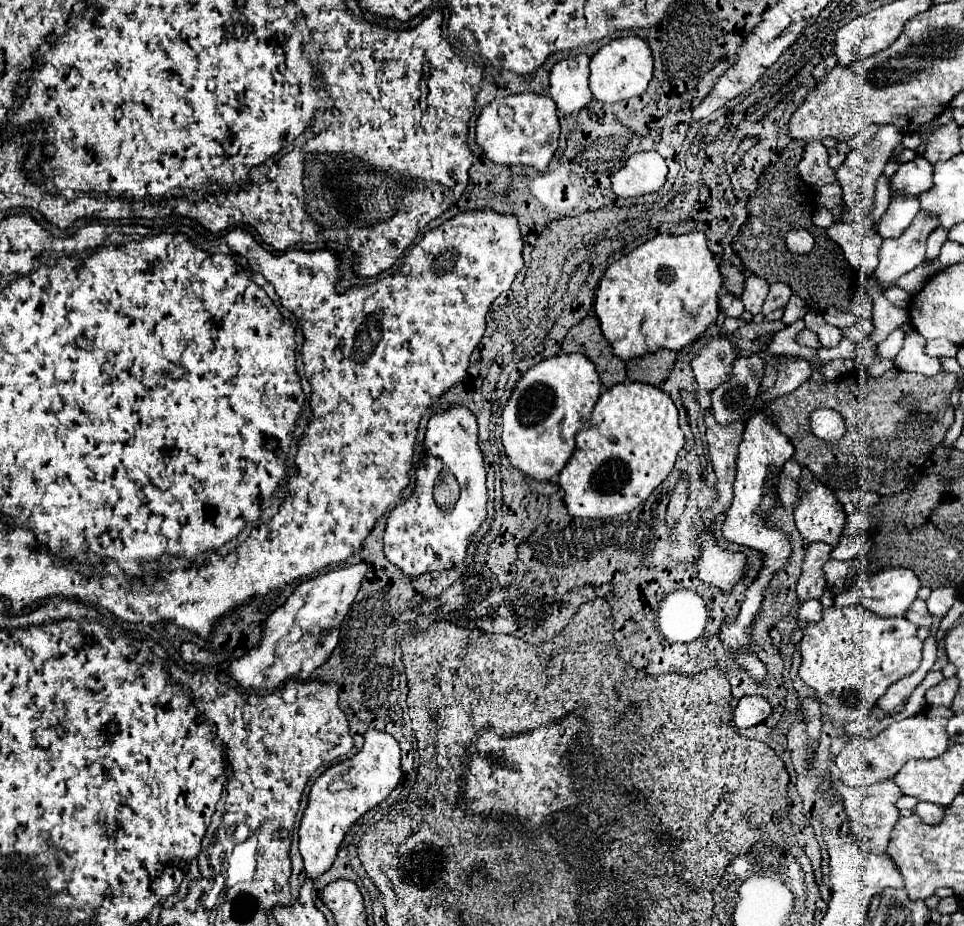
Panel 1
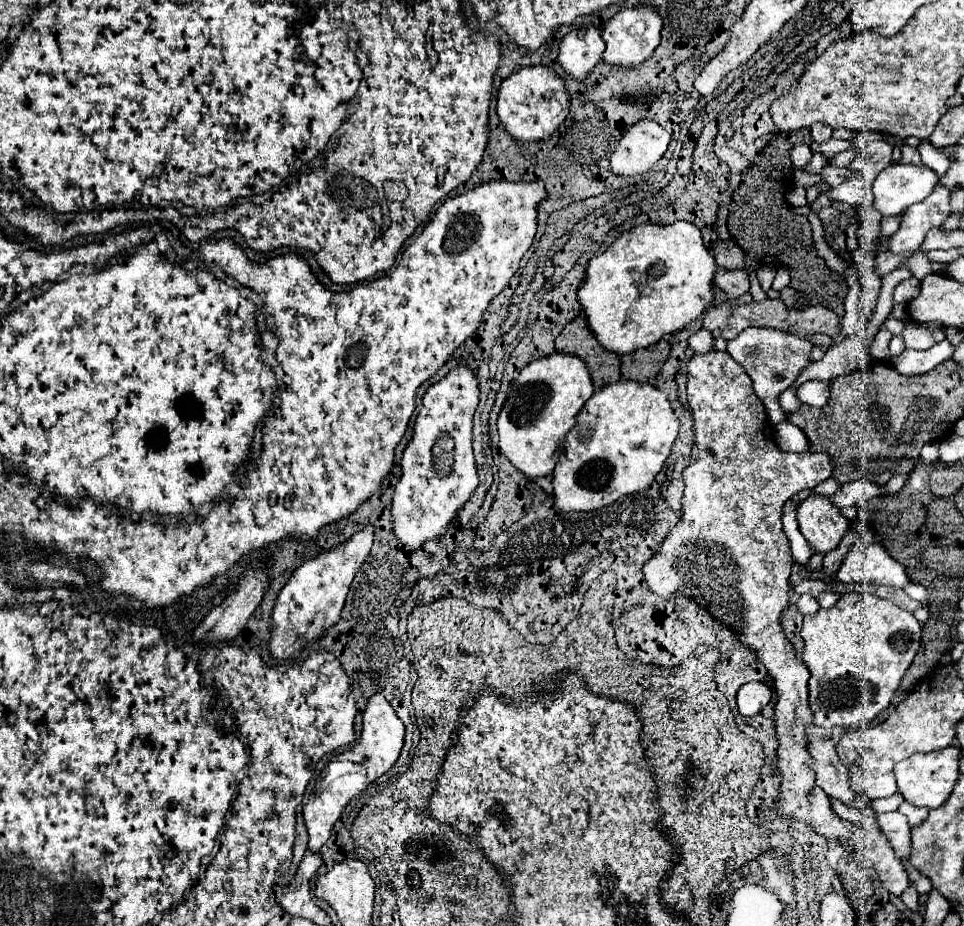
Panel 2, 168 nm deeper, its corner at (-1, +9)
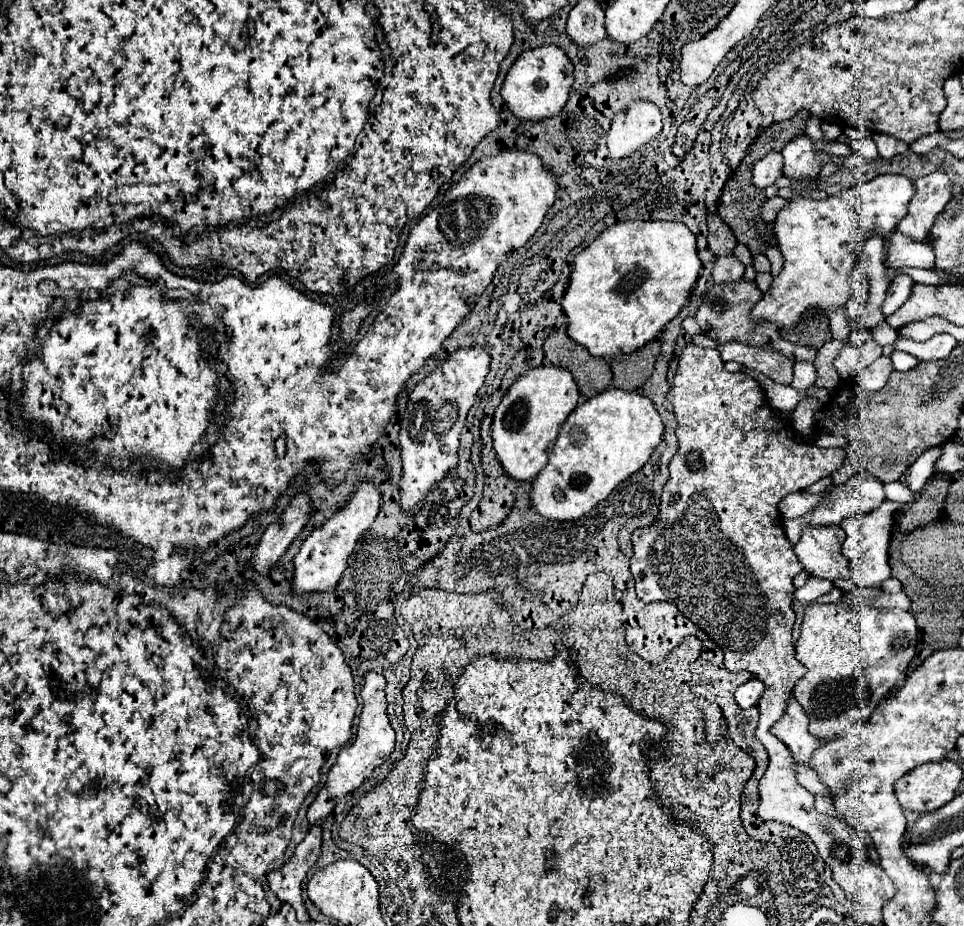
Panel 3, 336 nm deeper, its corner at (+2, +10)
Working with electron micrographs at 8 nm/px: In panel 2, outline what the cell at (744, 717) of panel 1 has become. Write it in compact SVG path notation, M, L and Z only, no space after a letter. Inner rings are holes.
M745 683L737 691L737 707L745 717L757 715L771 701L771 687L761 683Z

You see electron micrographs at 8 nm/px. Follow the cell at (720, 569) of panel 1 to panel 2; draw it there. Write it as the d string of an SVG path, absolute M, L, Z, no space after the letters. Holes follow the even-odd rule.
M711 351L711 353L695 353L689 363L687 363L687 403L689 403L689 411L693 415L693 437L695 437L695 445L693 445L693 457L687 465L687 469L683 471L683 481L687 483L685 491L683 491L683 505L681 505L681 521L669 531L669 535L663 539L663 543L659 543L659 549L657 553L641 567L643 571L643 577L647 581L647 589L651 593L655 593L657 597L669 601L669 599L679 599L679 597L685 597L685 599L693 599L697 601L697 605L701 605L705 611L709 611L715 619L719 619L727 629L733 629L737 639L747 647L751 649L753 653L757 653L757 661L761 665L765 665L769 677L773 679L773 689L777 693L777 701L773 703L773 725L775 725L775 739L779 741L779 747L777 747L777 771L781 773L781 785L779 785L779 799L775 801L775 815L777 817L783 817L783 819L793 819L793 821L801 821L805 825L809 825L809 829L813 829L815 833L819 833L821 837L825 839L837 839L837 843L851 853L853 845L851 845L851 833L853 833L853 825L839 819L833 809L831 809L831 801L829 797L823 793L823 789L819 789L815 785L815 775L809 767L811 763L811 755L807 753L807 737L805 737L805 729L813 723L813 715L811 715L811 709L809 709L809 695L807 695L807 681L809 681L809 669L797 661L797 651L793 647L793 643L785 637L783 633L783 627L781 627L781 613L783 609L787 607L787 599L789 599L789 575L795 567L795 559L791 557L791 551L789 551L789 541L783 533L783 525L781 525L781 515L783 515L783 505L799 491L803 489L813 489L815 485L819 485L821 481L825 481L827 477L831 477L833 473L833 461L827 453L811 453L811 451L805 451L805 453L787 453L787 451L781 451L775 443L775 431L773 431L773 425L771 421L767 421L767 411L765 411L765 405L759 401L759 397L755 395L753 391L753 381L751 377L745 373L745 369L733 361L733 357L729 353L719 353L719 351Z

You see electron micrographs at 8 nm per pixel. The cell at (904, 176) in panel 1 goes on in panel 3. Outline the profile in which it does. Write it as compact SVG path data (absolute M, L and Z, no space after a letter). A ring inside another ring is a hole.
M882 174L846 192L828 196L826 200L792 198L774 222L778 246L784 256L784 268L774 278L772 290L756 304L752 316L756 320L766 318L780 330L790 330L810 306L824 312L844 306L852 296L848 280L852 264L860 256L860 244L872 234L890 234L906 216L908 202L914 194L916 190L910 178L900 174Z

